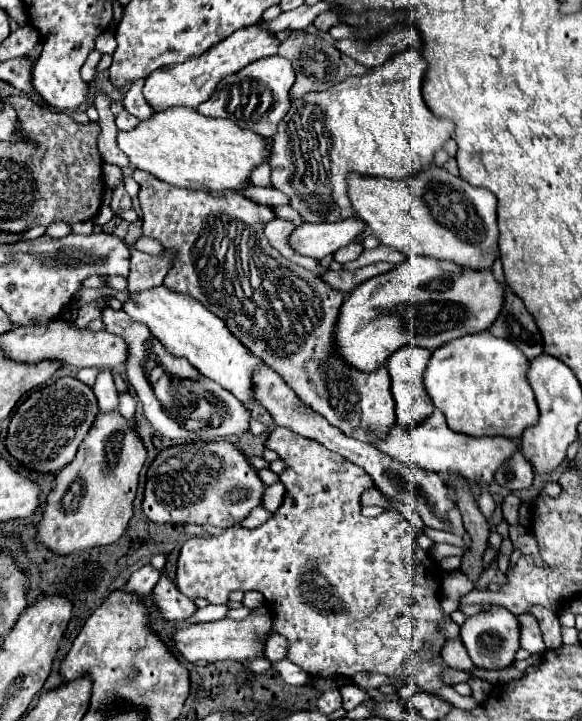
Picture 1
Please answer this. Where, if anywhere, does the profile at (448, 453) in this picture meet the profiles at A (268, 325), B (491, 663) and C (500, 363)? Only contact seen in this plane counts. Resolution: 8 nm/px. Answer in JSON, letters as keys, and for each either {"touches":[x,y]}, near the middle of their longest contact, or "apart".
{"A":{"touches":[386,436]},"B":"apart","C":{"touches":[467,433]}}

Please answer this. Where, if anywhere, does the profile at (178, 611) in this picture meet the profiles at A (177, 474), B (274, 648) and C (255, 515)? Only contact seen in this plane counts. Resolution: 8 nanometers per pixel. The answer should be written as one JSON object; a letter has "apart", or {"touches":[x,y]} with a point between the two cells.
{"A":"apart","B":"apart","C":"apart"}

